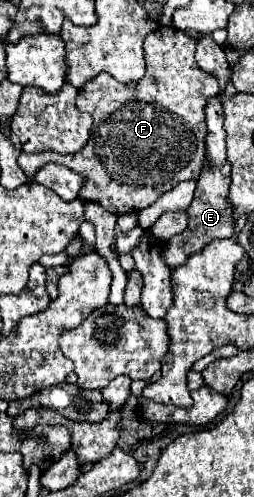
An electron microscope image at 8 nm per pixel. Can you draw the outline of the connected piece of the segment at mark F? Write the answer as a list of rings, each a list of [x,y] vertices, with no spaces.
[[[158,27],[144,41],[146,73],[138,83],[118,83],[112,75],[100,73],[90,83],[86,83],[76,97],[76,107],[94,117],[90,129],[90,139],[86,147],[74,155],[54,155],[54,153],[20,153],[18,165],[32,179],[32,175],[46,163],[60,163],[76,173],[86,175],[86,185],[80,189],[80,199],[96,201],[114,215],[138,213],[156,201],[162,193],[170,191],[174,185],[186,179],[198,179],[204,167],[204,107],[212,95],[218,95],[220,85],[214,75],[202,71],[196,65],[194,51],[196,41],[184,31],[174,27]]]

